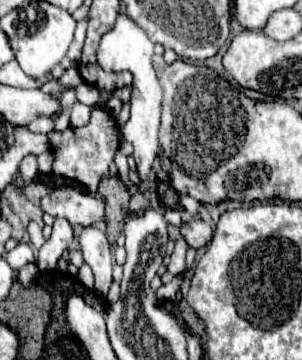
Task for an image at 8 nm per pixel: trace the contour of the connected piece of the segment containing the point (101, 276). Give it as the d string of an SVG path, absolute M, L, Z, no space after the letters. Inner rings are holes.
M86 228L80 236L80 250L84 254L84 262L90 264L96 276L96 294L106 298L108 288L112 284L112 252L106 240L106 234L96 228Z

